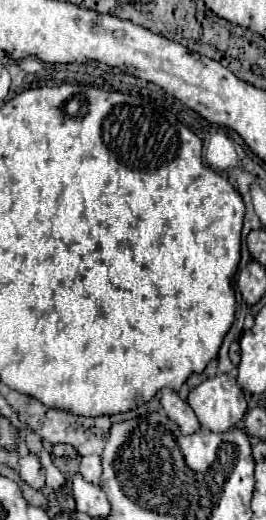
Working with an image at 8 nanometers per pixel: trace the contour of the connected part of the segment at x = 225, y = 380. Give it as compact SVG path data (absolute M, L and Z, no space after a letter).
M221 373L191 389L189 401L201 427L223 433L233 429L247 413L247 401L235 377Z

